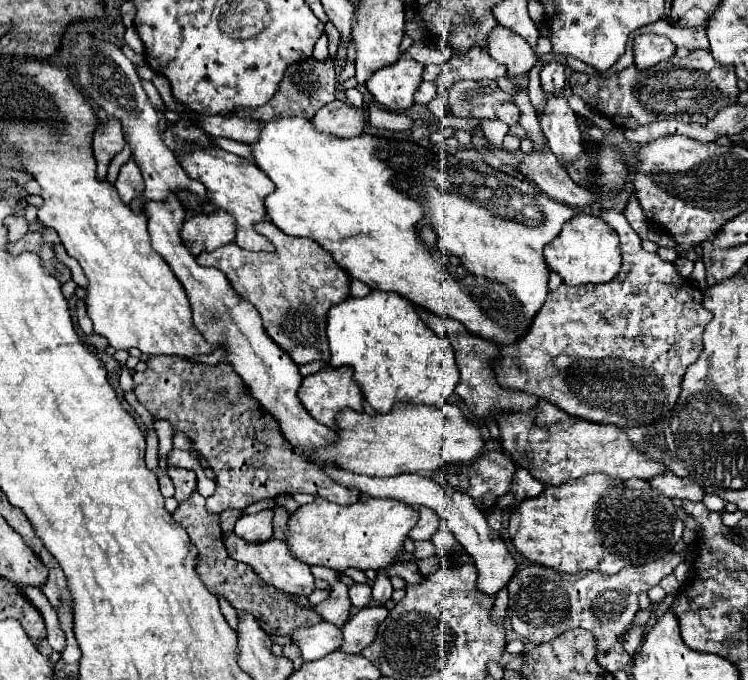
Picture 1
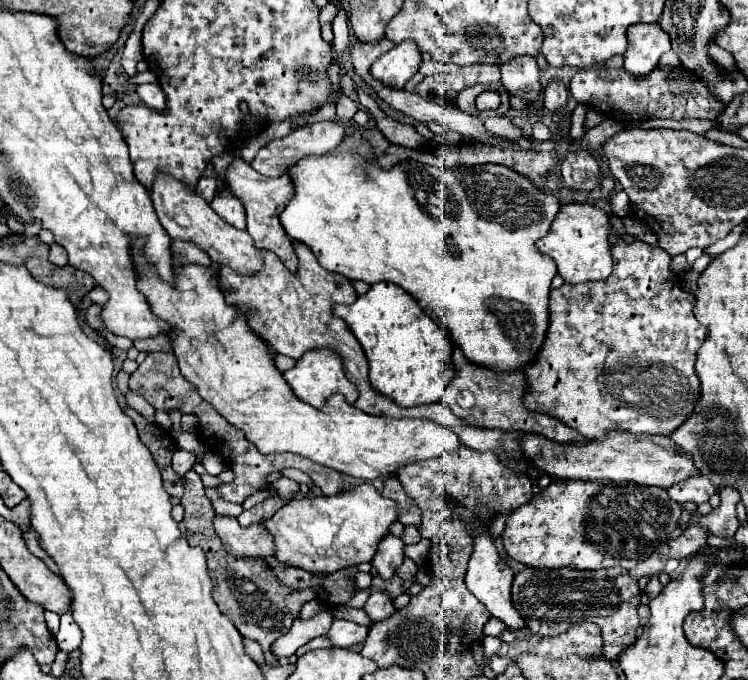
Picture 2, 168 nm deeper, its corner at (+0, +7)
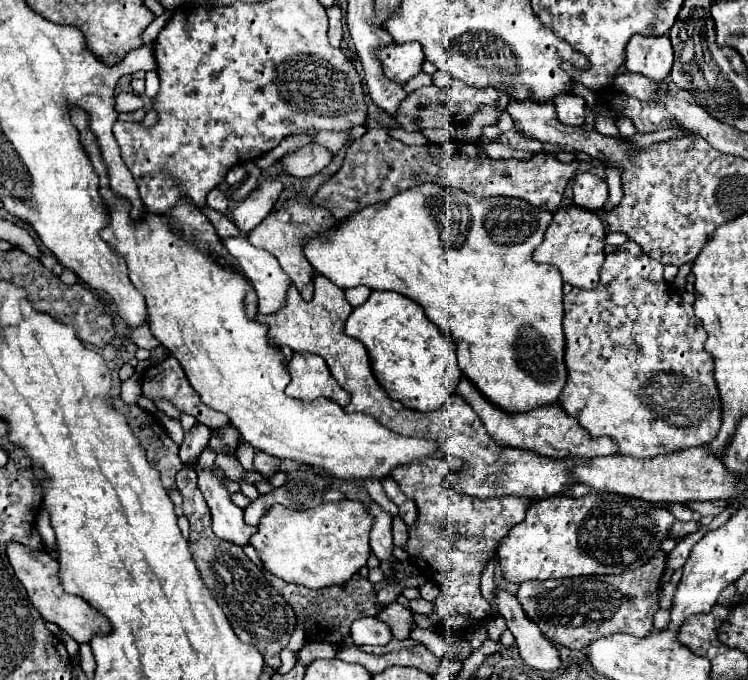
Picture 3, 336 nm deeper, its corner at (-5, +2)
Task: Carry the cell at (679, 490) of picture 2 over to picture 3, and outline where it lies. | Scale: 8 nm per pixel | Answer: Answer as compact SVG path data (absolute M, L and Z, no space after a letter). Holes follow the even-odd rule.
M691 501L687 503L687 507L691 511L697 511L701 515L719 515L721 511L725 511L727 501Z

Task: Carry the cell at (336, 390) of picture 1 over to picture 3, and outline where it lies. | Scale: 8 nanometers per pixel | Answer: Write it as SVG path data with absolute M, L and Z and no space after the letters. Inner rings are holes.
M295 353L287 369L291 375L291 383L287 385L289 397L301 399L305 403L315 401L317 397L327 397L337 401L341 407L349 405L349 393L333 379L327 363L321 357Z

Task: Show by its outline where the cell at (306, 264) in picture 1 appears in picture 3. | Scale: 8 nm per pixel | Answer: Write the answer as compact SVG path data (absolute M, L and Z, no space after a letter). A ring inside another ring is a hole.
M317 275L313 277L315 293L311 301L303 301L301 293L295 285L287 289L285 307L281 307L273 315L261 315L257 313L257 321L269 325L269 337L273 345L279 347L291 347L295 353L313 353L327 361L327 367L331 375L351 393L351 403L345 407L345 411L359 411L365 415L371 415L381 425L385 425L391 431L397 431L401 435L415 435L415 437L427 437L435 439L441 445L441 451L445 455L455 455L465 459L463 471L457 475L447 475L445 485L471 495L471 497L501 497L501 495L517 495L517 497L529 497L529 499L545 499L557 493L563 493L565 485L571 485L571 467L589 463L581 457L545 457L539 453L533 453L529 449L519 447L505 447L493 441L489 433L485 431L481 419L477 413L465 403L459 395L451 395L445 405L441 405L437 411L431 413L419 413L403 407L401 403L393 401L385 389L377 383L367 349L361 341L355 337L349 337L343 333L345 319L353 311L349 301L345 299L345 291L337 285L333 285L327 277Z

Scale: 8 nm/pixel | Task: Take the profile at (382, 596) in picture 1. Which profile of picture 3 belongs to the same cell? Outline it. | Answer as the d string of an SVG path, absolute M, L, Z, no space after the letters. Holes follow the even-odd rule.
M373 501L367 503L369 513L375 515L375 523L371 529L371 549L379 561L391 561L393 557L393 533L391 533L391 515L381 511L381 507Z

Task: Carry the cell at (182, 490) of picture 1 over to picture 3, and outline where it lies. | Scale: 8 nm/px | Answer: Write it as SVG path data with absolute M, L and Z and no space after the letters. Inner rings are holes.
M197 423L197 425L191 429L191 433L185 435L185 441L183 441L181 451L179 451L181 463L183 463L183 465L189 465L191 461L195 461L195 459L203 453L203 449L207 447L209 437L211 437L211 429L205 427L205 425L201 425L201 423Z

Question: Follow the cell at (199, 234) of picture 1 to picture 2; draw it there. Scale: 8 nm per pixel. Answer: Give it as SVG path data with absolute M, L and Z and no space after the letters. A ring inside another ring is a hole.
M226 194L226 196L216 196L210 204L214 208L214 212L228 224L236 226L238 230L244 230L246 224L244 224L244 204L232 196L232 194Z

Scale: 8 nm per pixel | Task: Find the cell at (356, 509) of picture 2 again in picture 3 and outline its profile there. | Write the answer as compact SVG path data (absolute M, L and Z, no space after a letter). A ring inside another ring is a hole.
M341 499L337 503L321 503L307 511L273 505L261 519L251 545L257 549L263 567L287 583L305 585L309 589L323 589L345 583L371 555L369 531L373 515L367 513L363 501Z

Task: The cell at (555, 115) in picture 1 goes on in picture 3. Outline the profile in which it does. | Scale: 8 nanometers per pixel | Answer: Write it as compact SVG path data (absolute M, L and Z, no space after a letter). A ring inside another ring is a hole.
M589 171L577 173L573 179L573 201L575 205L591 211L601 211L607 201L607 183L599 175Z

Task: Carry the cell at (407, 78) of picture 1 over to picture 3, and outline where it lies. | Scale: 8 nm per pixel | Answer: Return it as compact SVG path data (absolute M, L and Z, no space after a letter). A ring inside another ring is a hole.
M391 43L389 47L377 49L377 57L383 63L383 75L395 83L405 83L411 77L421 73L425 61L423 49L419 43Z

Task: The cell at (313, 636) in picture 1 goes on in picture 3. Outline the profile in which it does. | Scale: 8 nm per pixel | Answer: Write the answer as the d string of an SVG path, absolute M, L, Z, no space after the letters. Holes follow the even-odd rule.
M363 617L355 621L351 625L351 637L355 639L355 645L385 645L393 639L389 627L377 617Z

